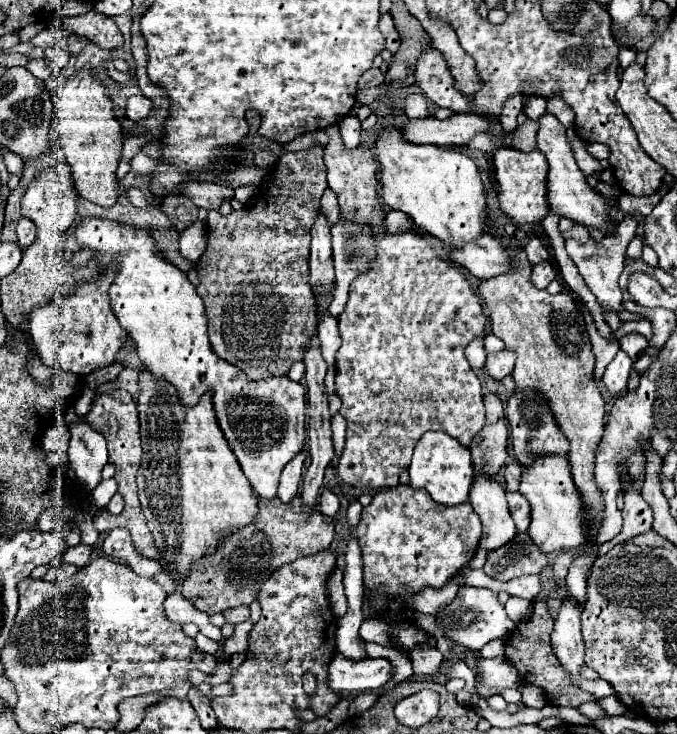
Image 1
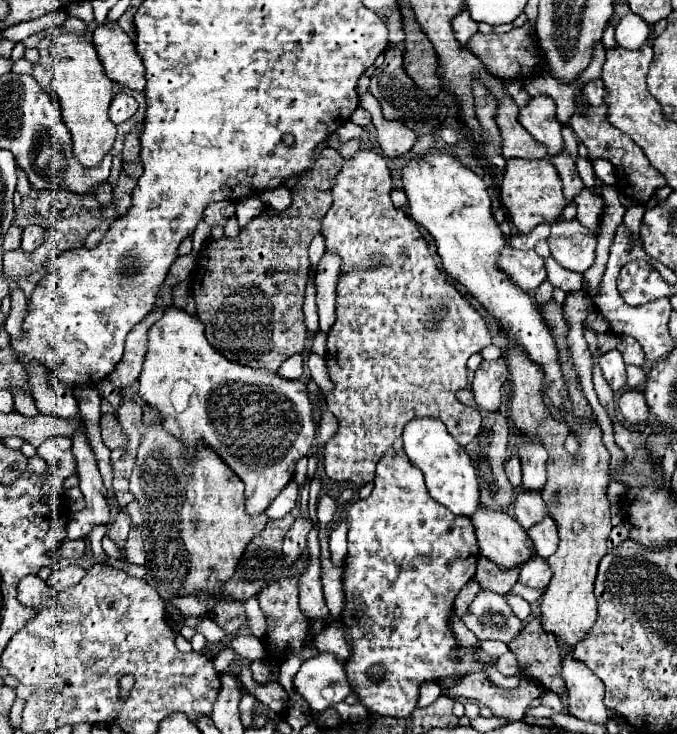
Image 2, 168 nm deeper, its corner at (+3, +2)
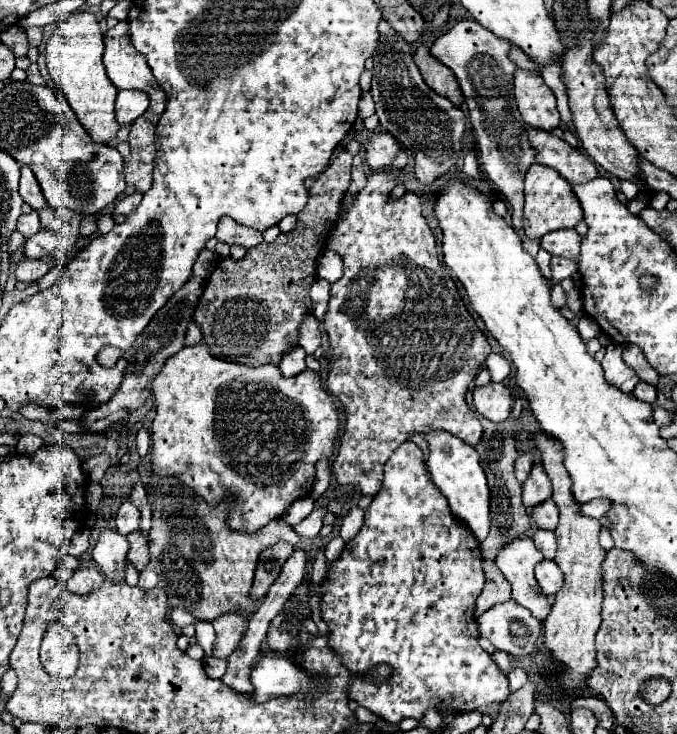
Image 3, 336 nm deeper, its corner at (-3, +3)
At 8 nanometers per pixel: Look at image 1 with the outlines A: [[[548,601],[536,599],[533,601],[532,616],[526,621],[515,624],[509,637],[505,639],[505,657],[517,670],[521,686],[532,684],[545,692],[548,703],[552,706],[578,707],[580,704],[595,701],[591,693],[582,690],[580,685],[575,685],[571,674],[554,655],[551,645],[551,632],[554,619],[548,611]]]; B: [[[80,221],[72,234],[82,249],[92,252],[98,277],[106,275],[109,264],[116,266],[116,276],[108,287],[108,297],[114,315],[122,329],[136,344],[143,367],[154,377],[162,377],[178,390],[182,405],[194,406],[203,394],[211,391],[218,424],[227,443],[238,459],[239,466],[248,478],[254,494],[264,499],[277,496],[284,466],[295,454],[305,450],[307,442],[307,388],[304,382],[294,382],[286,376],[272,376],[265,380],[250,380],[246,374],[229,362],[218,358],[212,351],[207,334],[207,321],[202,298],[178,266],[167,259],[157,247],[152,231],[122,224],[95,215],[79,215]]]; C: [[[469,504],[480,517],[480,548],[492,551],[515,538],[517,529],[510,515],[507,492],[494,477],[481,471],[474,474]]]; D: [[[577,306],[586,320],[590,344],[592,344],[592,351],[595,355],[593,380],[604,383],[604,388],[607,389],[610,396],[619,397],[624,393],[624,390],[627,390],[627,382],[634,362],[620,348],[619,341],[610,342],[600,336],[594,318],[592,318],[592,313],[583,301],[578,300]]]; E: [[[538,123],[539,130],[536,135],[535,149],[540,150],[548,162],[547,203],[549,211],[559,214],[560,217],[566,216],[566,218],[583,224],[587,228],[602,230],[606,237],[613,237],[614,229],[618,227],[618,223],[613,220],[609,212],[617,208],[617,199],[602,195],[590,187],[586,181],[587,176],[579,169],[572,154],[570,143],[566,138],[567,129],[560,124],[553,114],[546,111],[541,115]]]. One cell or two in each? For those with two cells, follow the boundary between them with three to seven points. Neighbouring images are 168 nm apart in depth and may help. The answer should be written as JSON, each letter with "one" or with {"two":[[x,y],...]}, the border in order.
{"A":"one","B":"one","C":"one","D":{"two":[[620,348],[605,366],[601,381]]},"E":"one"}

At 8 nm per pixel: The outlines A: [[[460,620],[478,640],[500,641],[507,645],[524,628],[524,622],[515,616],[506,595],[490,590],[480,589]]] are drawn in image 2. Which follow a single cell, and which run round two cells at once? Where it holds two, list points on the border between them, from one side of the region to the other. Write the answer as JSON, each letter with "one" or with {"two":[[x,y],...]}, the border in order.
{"A":"one"}

